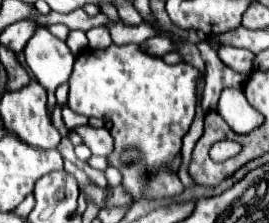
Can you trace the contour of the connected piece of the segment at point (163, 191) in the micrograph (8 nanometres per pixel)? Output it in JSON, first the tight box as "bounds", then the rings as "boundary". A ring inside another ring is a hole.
{"bounds":[67,44,199,200],"boundary":[[[111,44],[105,50],[85,50],[75,58],[73,74],[69,78],[69,102],[67,106],[87,117],[98,117],[111,120],[111,134],[115,138],[115,148],[107,156],[109,166],[117,168],[123,176],[121,186],[131,196],[131,200],[153,200],[153,198],[173,198],[185,190],[177,174],[171,170],[171,162],[181,154],[181,140],[189,130],[195,116],[195,80],[199,70],[189,64],[165,64],[161,58],[149,56],[139,50],[137,44]],[[135,148],[141,152],[139,164],[125,164],[121,160],[123,152]]]}

